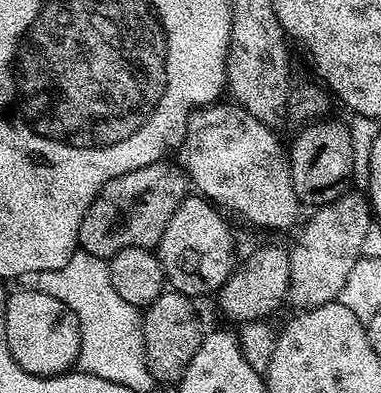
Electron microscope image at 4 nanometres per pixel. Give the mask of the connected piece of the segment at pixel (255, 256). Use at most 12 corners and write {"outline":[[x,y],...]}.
{"outline":[[262,245],[216,294],[230,321],[265,318],[290,292],[290,255]]}

